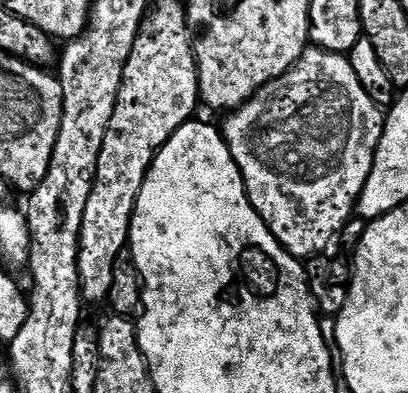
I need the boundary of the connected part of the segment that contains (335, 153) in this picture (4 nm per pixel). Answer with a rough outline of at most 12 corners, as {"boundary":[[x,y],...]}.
{"boundary":[[343,52],[223,117],[251,205],[323,255],[360,201],[385,113]]}

